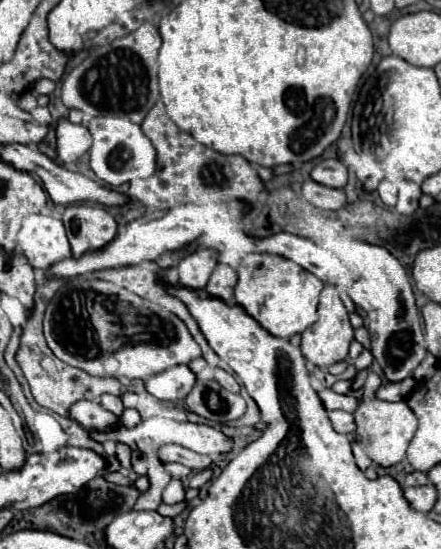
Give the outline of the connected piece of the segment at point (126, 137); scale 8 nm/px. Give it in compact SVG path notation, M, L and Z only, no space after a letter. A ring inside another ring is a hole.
M96 117L88 123L88 127L94 139L90 149L90 167L104 183L118 187L132 179L148 179L154 175L158 167L156 149L140 125L124 117Z

